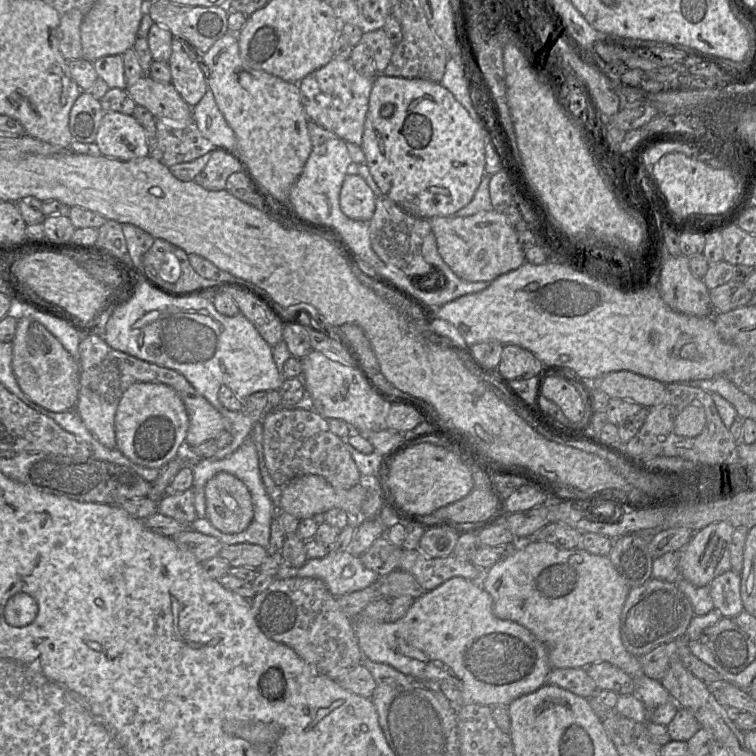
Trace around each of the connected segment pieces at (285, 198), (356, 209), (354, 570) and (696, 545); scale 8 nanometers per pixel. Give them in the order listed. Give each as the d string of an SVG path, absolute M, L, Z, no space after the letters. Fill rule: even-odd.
M228 31L202 55L208 89L212 91L219 110L236 136L234 150L259 182L267 203L286 216L302 218L289 197L313 145L299 85L248 67L240 56L238 33Z
M347 174L342 184L339 204L348 218L370 222L376 209L376 196L359 174Z
M348 551L330 552L324 558L308 559L301 568L283 560L277 579L315 578L322 580L334 597L363 590L374 583L379 575L366 568L359 557Z
M714 522L694 533L680 551L680 577L695 586L709 586L714 578L731 569L730 543L734 527L726 522Z

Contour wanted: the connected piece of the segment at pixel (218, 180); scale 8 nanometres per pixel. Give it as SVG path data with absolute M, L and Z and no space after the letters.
M213 150L208 153L211 153L208 163L193 181L206 190L225 190L228 177L240 172L240 165L224 152Z

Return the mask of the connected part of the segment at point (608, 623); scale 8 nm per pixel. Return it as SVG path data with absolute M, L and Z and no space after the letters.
M529 539L520 544L517 551L508 558L494 564L484 572L480 580L481 586L491 595L493 600L493 613L500 619L514 621L528 629L546 648L549 664L552 669L556 668L586 668L595 662L609 662L630 676L643 675L640 657L629 653L623 645L621 638L620 618L624 603L630 591L625 579L612 565L608 556L591 554L583 549L562 549L553 544Z

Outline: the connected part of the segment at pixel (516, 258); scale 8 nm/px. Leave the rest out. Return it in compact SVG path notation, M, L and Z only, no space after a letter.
M480 211L466 217L429 219L436 237L438 252L444 262L461 279L469 282L493 281L520 267L525 260L514 227L503 212Z

